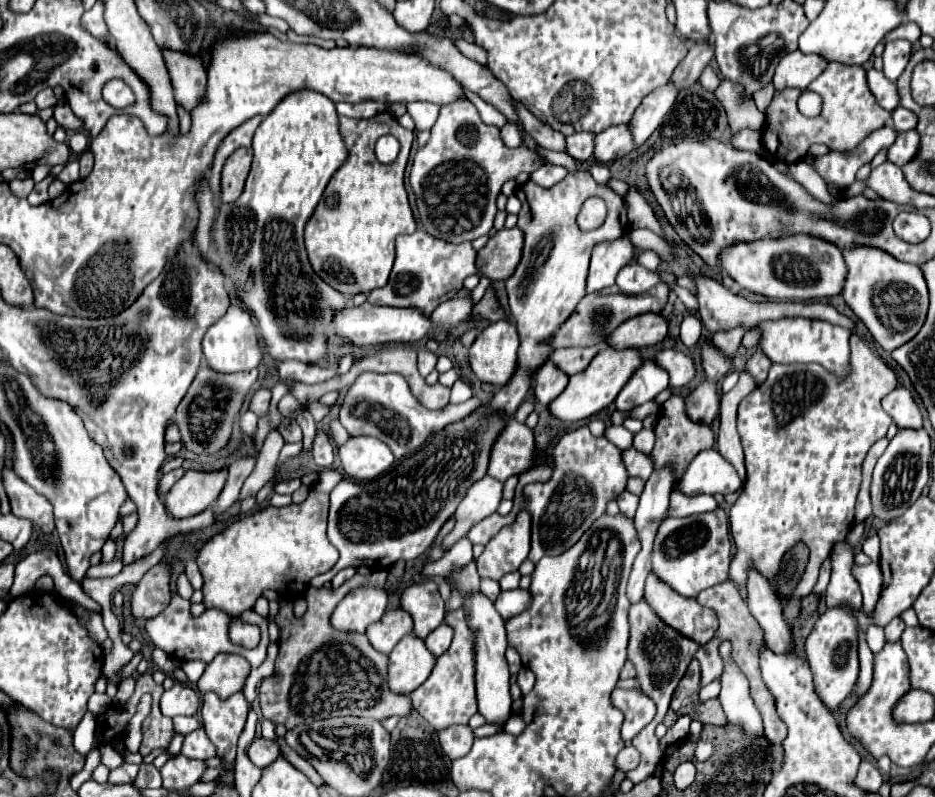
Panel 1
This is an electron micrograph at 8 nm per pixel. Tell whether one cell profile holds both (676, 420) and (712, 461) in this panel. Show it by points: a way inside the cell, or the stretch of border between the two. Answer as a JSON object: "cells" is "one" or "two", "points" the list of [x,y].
{"cells":"two","points":[[677,481],[683,476],[687,465],[693,460],[693,457],[697,456],[697,453],[715,447]]}

